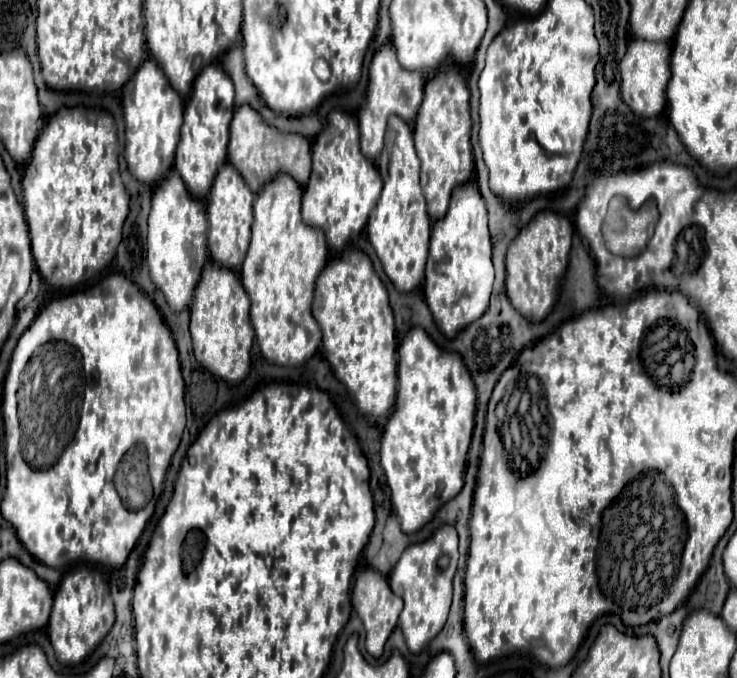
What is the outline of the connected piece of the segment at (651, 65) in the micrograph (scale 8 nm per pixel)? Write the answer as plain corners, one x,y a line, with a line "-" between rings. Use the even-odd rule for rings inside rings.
631,36
627,42
627,52
621,60
621,96
639,116
655,116
665,108
665,84
669,82
669,52
667,42
637,40

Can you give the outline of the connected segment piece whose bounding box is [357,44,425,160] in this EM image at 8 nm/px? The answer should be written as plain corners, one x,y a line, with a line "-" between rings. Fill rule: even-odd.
385,44
375,52
373,62
369,66
367,100
357,112
359,132
361,132
361,150
369,160
375,160
381,154
383,138
387,130
387,118
391,114
397,114
407,122
411,122
417,116
419,104
423,100
423,86
425,86
425,76
421,72
409,72
401,68
401,64
397,62
397,52
393,44

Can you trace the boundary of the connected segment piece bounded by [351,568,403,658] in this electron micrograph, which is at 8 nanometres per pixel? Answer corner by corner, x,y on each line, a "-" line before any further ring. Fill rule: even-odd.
365,568
355,580
355,586
353,586
353,592
351,592
351,602
353,602
355,612
359,614
359,618
365,624
365,632
367,632
365,646
367,646
367,652
371,656
379,658
381,652
383,652
385,640
389,638
389,634
397,626
397,620
399,620
399,614
401,614
401,608
403,608
401,598
393,594
393,590
391,590
391,586
387,582
387,576
383,576
379,570

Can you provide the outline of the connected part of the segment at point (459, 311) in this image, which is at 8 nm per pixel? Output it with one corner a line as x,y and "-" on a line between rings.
475,180
459,184
451,194
449,210
431,228
429,260
425,268
425,300
441,332
453,338
461,328
477,320
489,306
493,286
491,236
485,200

